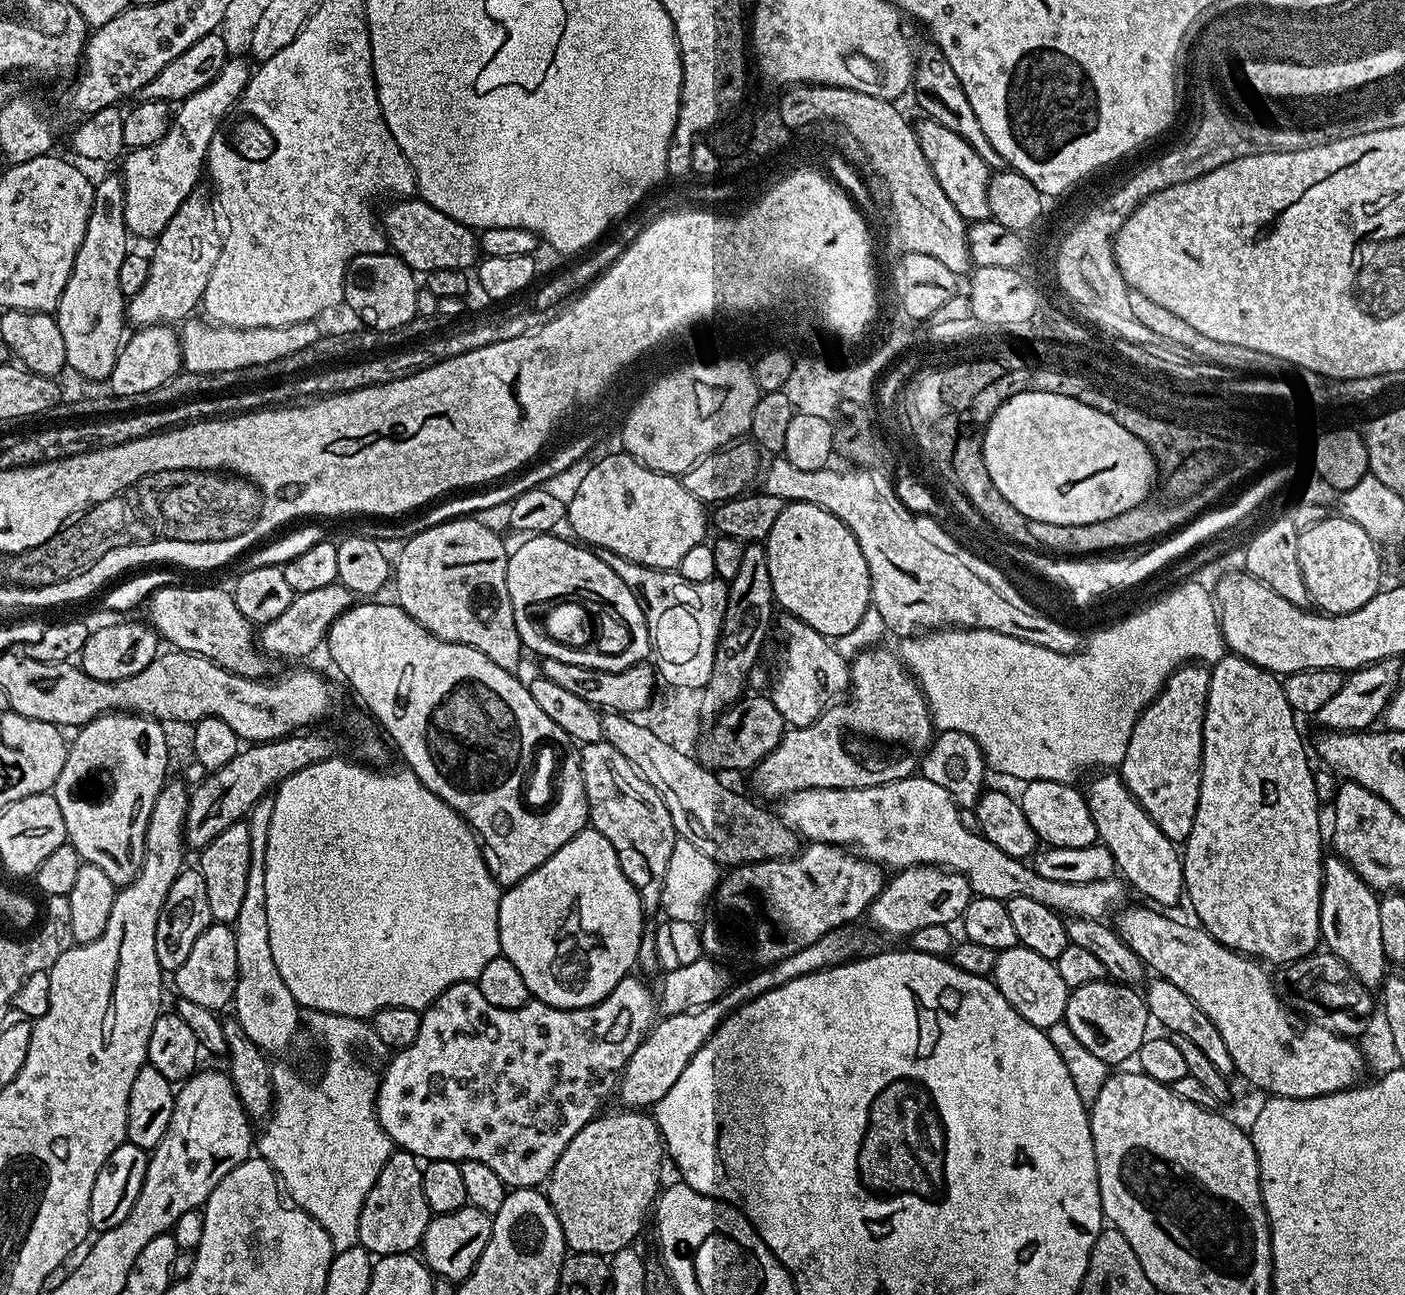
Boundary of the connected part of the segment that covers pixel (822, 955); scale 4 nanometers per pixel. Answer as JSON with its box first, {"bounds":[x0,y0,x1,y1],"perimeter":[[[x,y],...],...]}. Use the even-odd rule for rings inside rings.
{"bounds":[618,922,881,1110],"perimeter":[[[853,922],[844,924],[840,928],[830,930],[818,938],[818,942],[810,942],[810,946],[802,946],[794,954],[782,958],[776,964],[761,967],[760,972],[745,978],[741,984],[733,983],[723,996],[719,996],[714,1002],[710,1002],[704,1008],[698,1008],[690,1012],[674,1012],[657,1019],[648,1029],[644,1041],[634,1050],[632,1057],[623,1072],[618,1076],[618,1088],[620,1084],[620,1100],[625,1109],[648,1110],[659,1100],[666,1098],[670,1086],[678,1082],[682,1070],[690,1062],[701,1046],[716,1032],[716,1027],[724,1021],[728,1013],[736,1011],[741,1004],[752,1000],[755,996],[766,994],[770,990],[780,988],[786,982],[792,982],[794,978],[802,978],[811,972],[821,972],[823,968],[833,968],[839,964],[846,964],[849,960],[875,956],[881,951],[881,933],[865,926],[863,923]]]}

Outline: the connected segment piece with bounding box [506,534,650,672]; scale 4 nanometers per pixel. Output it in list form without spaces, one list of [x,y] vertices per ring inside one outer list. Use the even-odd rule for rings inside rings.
[[[560,534],[528,536],[525,544],[511,549],[506,566],[506,586],[509,587],[513,615],[521,619],[528,612],[524,604],[513,604],[516,600],[548,600],[552,592],[568,592],[568,596],[596,596],[596,600],[608,600],[608,604],[616,604],[616,612],[620,612],[620,616],[624,616],[624,624],[632,628],[632,648],[628,648],[624,656],[584,656],[584,652],[568,652],[567,648],[559,647],[549,649],[548,644],[536,644],[535,655],[543,658],[550,652],[551,656],[558,658],[558,662],[570,662],[574,666],[586,666],[603,672],[621,672],[631,664],[641,663],[647,657],[644,655],[649,655],[650,645],[639,598],[591,547],[568,540],[563,540]]]

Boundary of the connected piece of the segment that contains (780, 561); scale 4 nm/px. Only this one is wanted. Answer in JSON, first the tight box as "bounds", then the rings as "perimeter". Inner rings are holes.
{"bounds":[766,503,872,638],"perimeter":[[[785,503],[784,509],[774,518],[774,526],[770,526],[766,547],[772,599],[785,608],[783,611],[787,615],[829,638],[847,634],[858,625],[872,603],[870,570],[854,534],[841,520],[834,518],[834,514],[822,510],[817,504]]]}

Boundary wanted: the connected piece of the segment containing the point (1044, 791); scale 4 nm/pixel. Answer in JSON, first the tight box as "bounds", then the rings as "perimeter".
{"bounds":[1018,780,1097,848],"perimeter":[[[1029,780],[1023,785],[1024,793],[1018,799],[1026,822],[1034,830],[1037,841],[1049,848],[1066,846],[1090,846],[1097,843],[1094,818],[1088,809],[1088,802],[1083,791],[1072,784],[1050,782],[1049,780]]]}

